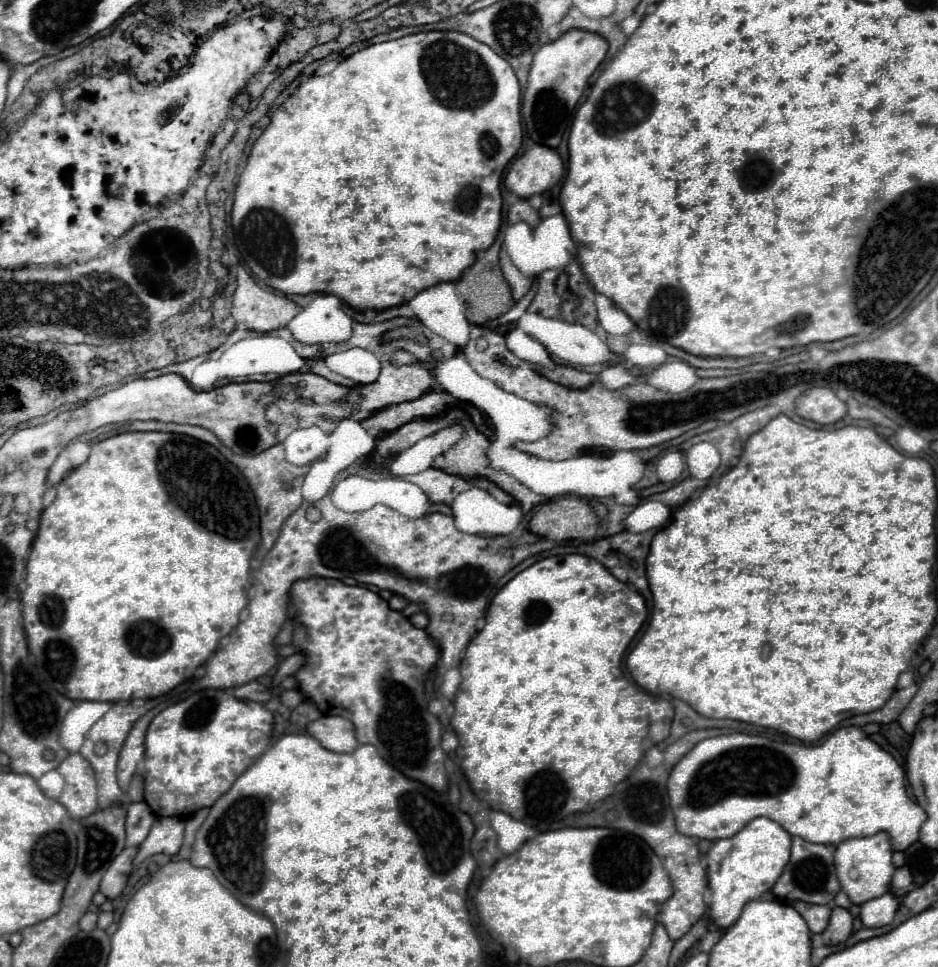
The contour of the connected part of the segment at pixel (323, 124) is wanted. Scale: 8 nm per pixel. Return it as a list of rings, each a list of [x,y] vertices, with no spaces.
[[[418,32],[398,40],[372,44],[344,58],[330,74],[308,78],[272,114],[268,128],[254,142],[248,164],[238,180],[232,208],[232,228],[240,254],[248,268],[270,288],[284,294],[336,294],[356,310],[386,310],[402,306],[424,288],[440,282],[456,282],[474,264],[476,252],[494,244],[502,223],[501,183],[506,164],[522,144],[520,86],[510,64],[486,44],[460,32]]]

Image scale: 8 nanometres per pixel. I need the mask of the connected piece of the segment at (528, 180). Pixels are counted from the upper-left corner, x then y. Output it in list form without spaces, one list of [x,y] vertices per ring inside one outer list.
[[[534,144],[528,152],[512,162],[504,184],[520,198],[530,198],[550,190],[562,176],[564,162],[560,154],[554,148],[544,148],[544,144]]]

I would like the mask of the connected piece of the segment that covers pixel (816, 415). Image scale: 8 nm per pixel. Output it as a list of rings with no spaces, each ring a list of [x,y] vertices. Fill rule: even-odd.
[[[810,388],[798,398],[798,416],[812,420],[816,424],[834,424],[846,414],[846,404],[830,388]]]

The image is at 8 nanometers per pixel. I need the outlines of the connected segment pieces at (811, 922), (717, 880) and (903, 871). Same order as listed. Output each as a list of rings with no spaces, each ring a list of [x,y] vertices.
[[[800,900],[792,902],[792,906],[800,912],[800,916],[806,920],[812,934],[822,932],[830,918],[830,906],[818,906],[818,904],[804,904]]]
[[[754,818],[732,838],[716,840],[708,850],[708,886],[712,892],[710,918],[718,928],[732,926],[748,900],[768,892],[790,860],[792,836],[770,818]]]
[[[908,866],[896,868],[894,878],[892,878],[892,890],[894,890],[898,896],[904,896],[904,894],[910,890],[910,884],[912,884],[912,874],[910,874]]]

